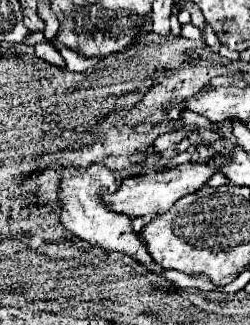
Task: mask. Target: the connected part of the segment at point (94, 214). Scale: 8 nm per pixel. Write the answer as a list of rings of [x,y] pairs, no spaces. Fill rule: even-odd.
[[[91,163],[89,167],[63,167],[61,169],[61,183],[59,183],[59,201],[61,201],[61,223],[65,229],[69,229],[73,235],[81,237],[83,241],[93,243],[95,247],[101,247],[105,251],[123,251],[131,255],[135,261],[145,265],[149,271],[159,273],[161,267],[153,265],[153,259],[149,257],[147,249],[143,247],[139,235],[131,229],[131,219],[123,217],[119,213],[111,213],[101,203],[103,193],[117,191],[117,173],[101,163]]]

